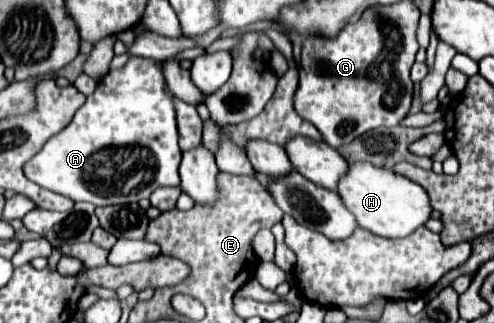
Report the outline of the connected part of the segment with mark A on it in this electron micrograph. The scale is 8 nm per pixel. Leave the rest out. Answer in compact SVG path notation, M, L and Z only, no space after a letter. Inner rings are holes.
M131 56L129 62L119 68L119 70L111 70L107 76L103 76L99 80L99 86L97 90L87 96L87 102L75 112L71 124L67 128L63 128L59 134L55 134L53 138L49 138L49 142L43 146L43 150L33 156L27 166L25 166L25 176L29 180L33 180L35 184L47 188L47 190L53 190L53 192L59 192L59 194L65 194L69 198L73 198L75 202L91 202L95 206L109 206L109 204L131 204L131 202L139 202L141 198L149 198L153 190L161 188L161 186L179 186L181 180L179 180L179 162L181 162L181 150L179 150L179 144L177 144L177 122L175 122L175 110L173 110L173 102L171 102L171 96L163 90L163 72L157 68L155 60L151 58L137 58L137 56Z

